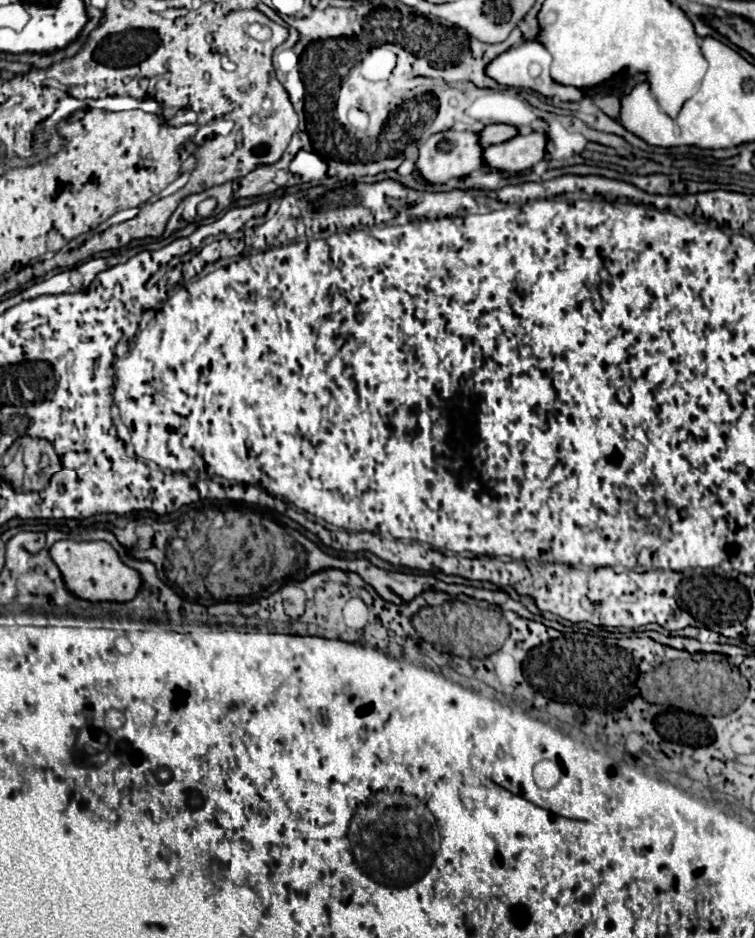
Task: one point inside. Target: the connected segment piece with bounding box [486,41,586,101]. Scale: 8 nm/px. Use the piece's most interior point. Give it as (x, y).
(525, 66)

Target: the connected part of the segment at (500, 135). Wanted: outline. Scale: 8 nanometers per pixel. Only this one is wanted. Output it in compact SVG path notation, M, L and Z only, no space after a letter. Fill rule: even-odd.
M488 125L480 133L480 145L488 147L492 143L508 141L508 137L514 137L514 135L518 135L518 131L512 125Z

